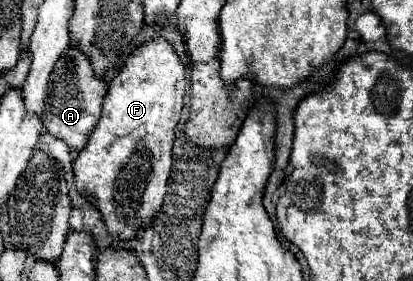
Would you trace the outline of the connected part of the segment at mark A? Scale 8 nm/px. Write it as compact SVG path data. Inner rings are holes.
M68 48L60 58L58 64L54 64L54 72L50 74L48 84L48 102L46 112L42 114L44 128L62 138L68 146L80 150L86 146L90 132L98 124L100 110L102 110L102 98L106 96L106 80L94 76L94 68L90 68L90 60L78 52L78 48Z

